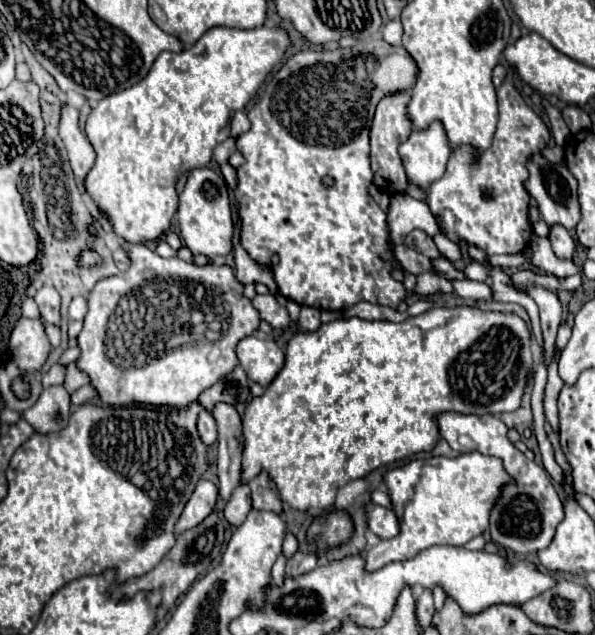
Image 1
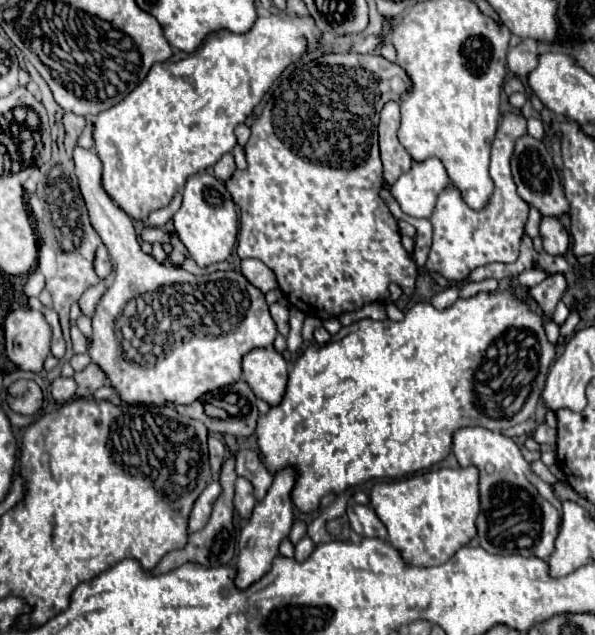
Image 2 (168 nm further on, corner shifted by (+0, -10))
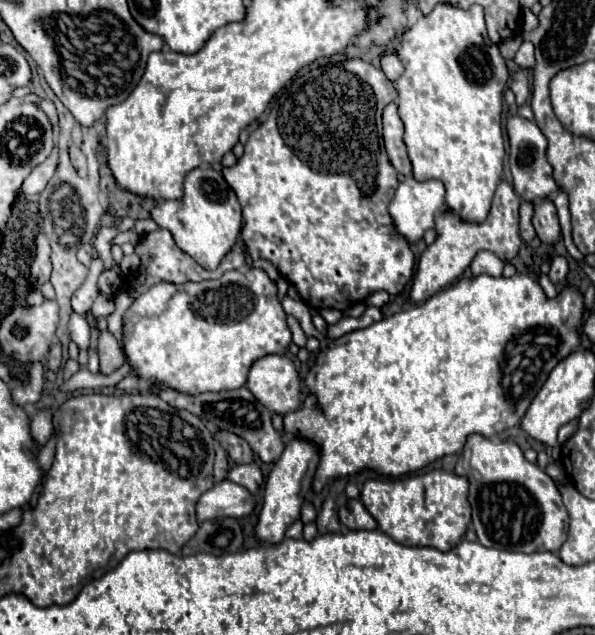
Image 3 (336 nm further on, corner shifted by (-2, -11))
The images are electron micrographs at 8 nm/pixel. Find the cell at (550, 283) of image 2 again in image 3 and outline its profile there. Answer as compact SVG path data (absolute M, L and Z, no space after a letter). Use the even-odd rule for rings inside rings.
M554 257L552 259L552 283L554 285L562 283L566 279L566 275L568 275L568 263L566 263L566 259L564 257Z

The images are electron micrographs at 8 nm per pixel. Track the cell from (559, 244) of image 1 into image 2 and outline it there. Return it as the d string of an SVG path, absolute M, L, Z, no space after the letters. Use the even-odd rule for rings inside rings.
M542 216L540 236L542 236L542 242L544 242L544 250L548 254L552 254L552 256L566 254L566 250L570 246L570 238L568 238L568 232L564 230L564 226L560 224L558 218Z

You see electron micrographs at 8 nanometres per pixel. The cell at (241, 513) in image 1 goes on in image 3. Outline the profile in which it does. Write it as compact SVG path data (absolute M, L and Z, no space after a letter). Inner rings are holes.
M252 463L252 465L236 465L228 473L228 479L238 483L238 485L244 485L252 495L258 495L260 485L262 485L262 471L260 471L260 467L256 463Z

